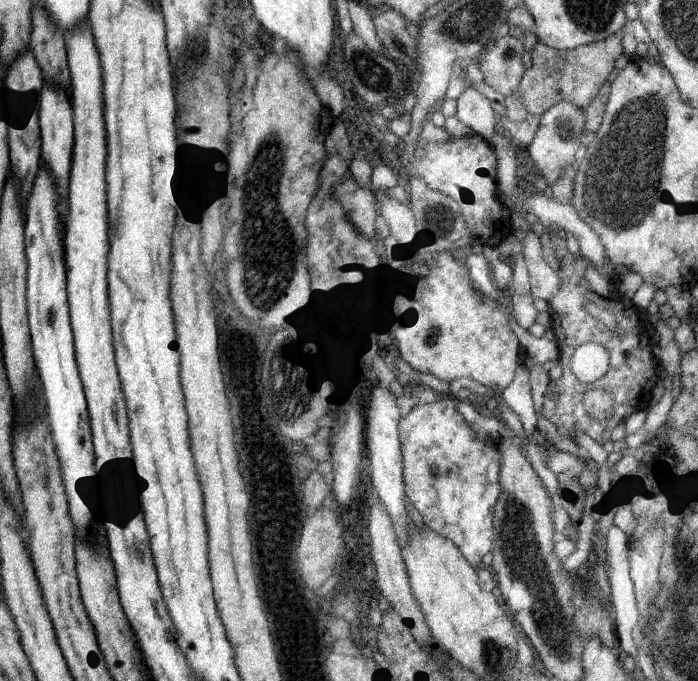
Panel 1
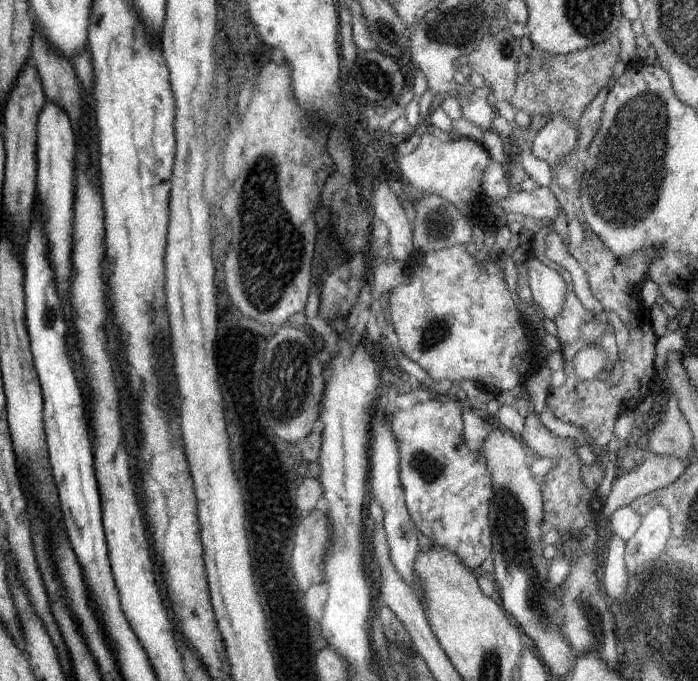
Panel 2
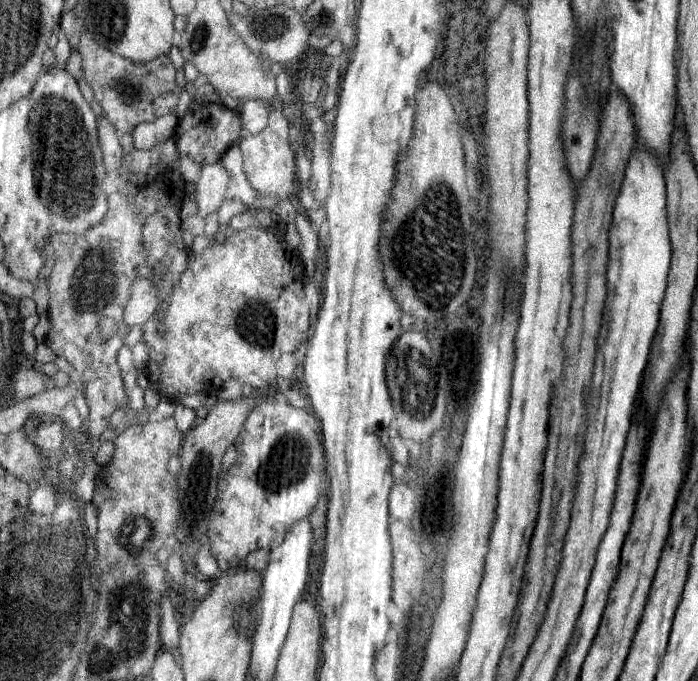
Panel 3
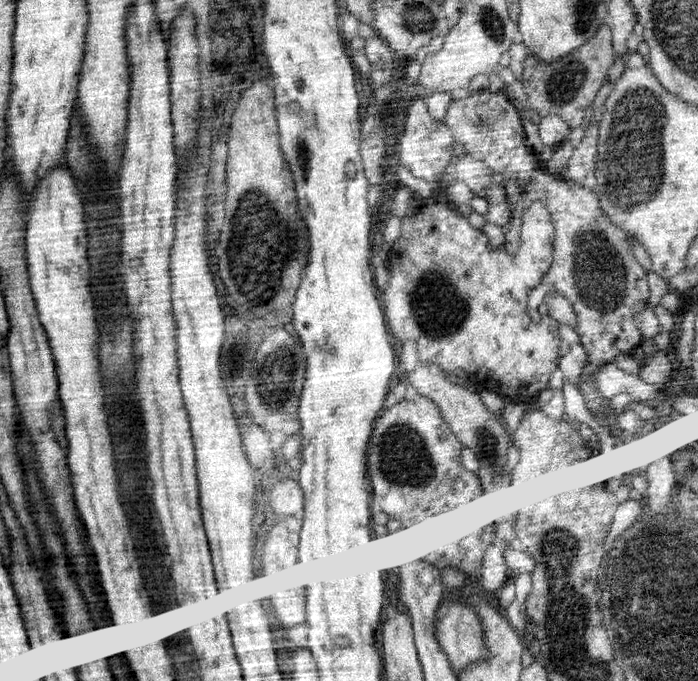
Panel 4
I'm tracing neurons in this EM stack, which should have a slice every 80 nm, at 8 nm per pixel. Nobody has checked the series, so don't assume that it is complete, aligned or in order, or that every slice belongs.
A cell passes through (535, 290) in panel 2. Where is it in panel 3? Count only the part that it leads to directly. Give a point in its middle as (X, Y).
(143, 306)

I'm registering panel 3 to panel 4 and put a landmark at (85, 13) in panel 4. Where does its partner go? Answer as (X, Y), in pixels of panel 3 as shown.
(610, 19)

